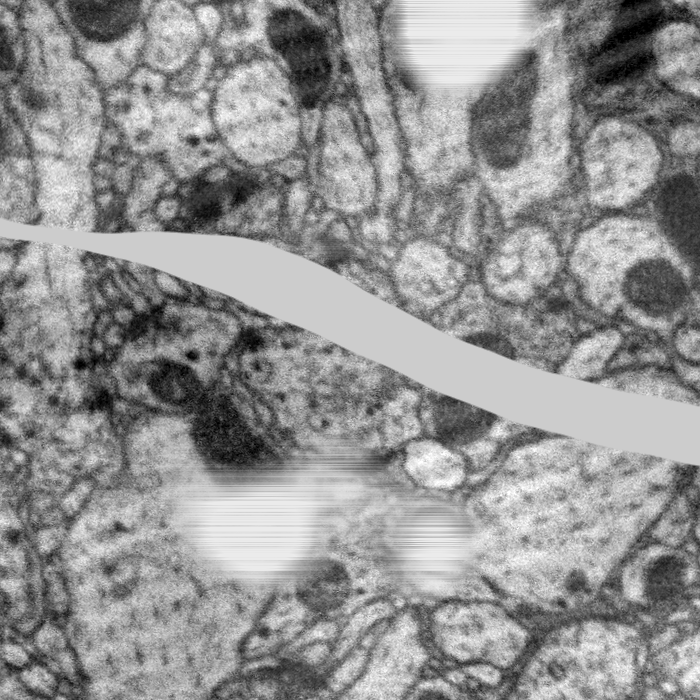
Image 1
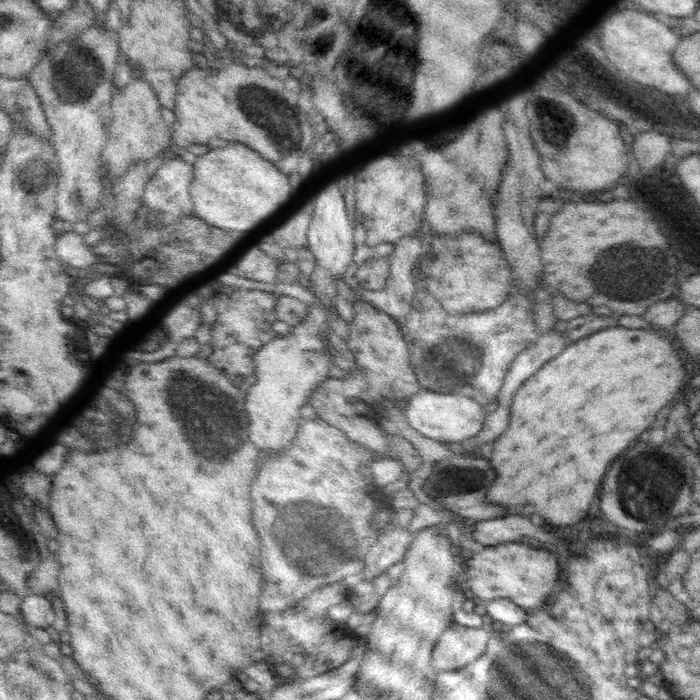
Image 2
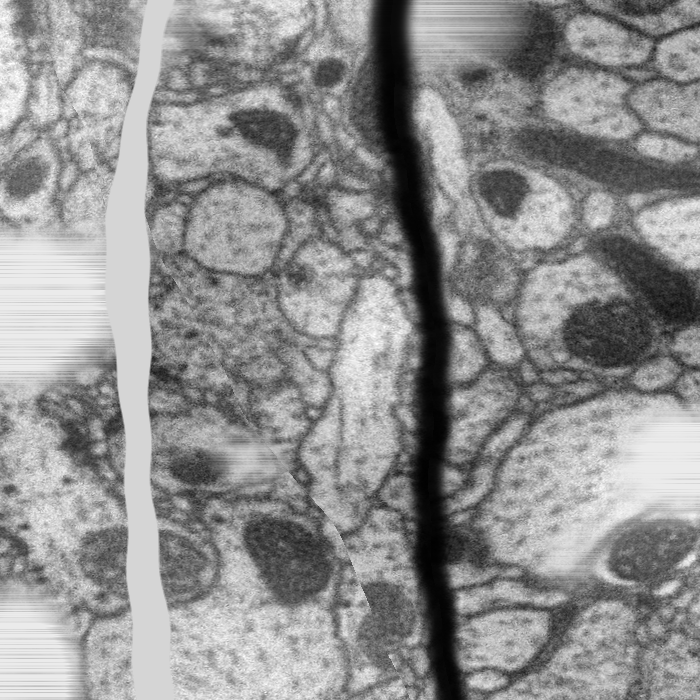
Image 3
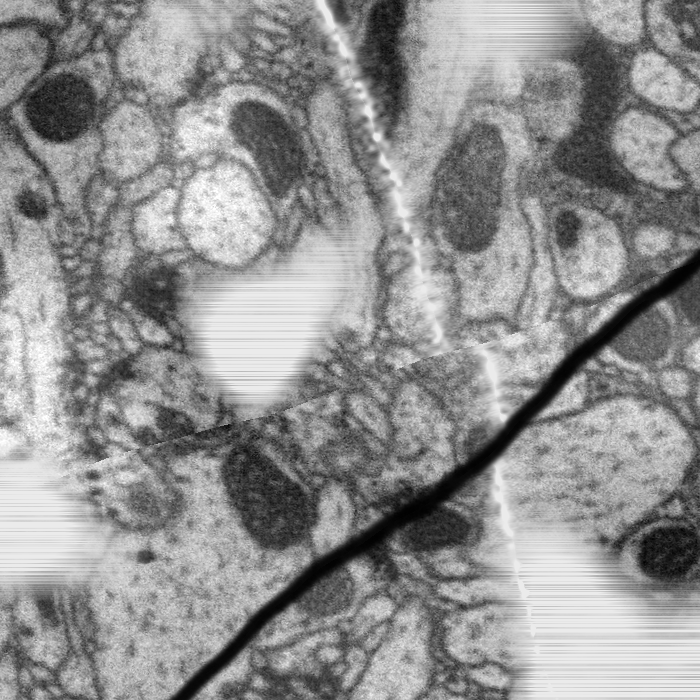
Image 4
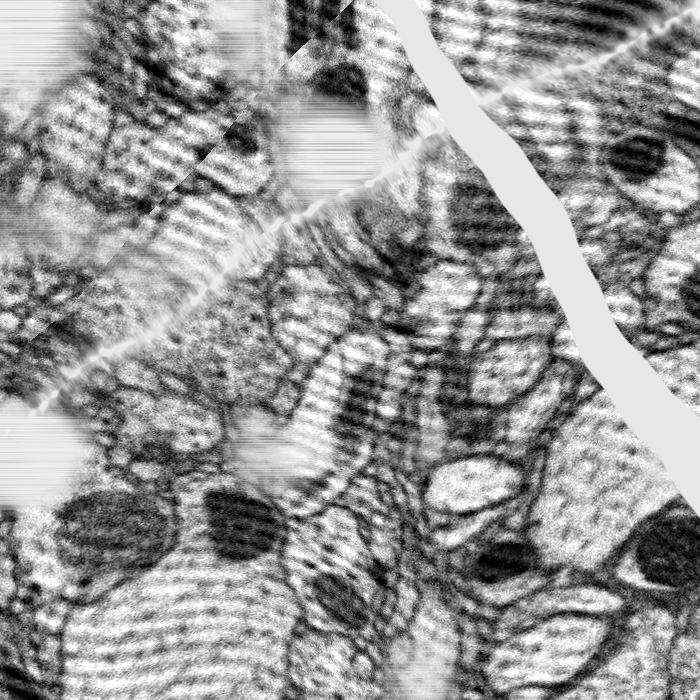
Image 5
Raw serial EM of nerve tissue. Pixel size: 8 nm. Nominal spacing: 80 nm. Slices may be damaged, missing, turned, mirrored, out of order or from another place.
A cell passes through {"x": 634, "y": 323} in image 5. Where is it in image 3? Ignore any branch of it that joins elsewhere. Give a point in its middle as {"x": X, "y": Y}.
{"x": 505, "y": 350}

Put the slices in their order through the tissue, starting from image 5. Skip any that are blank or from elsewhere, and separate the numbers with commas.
5, 3, 2, 4, 1

